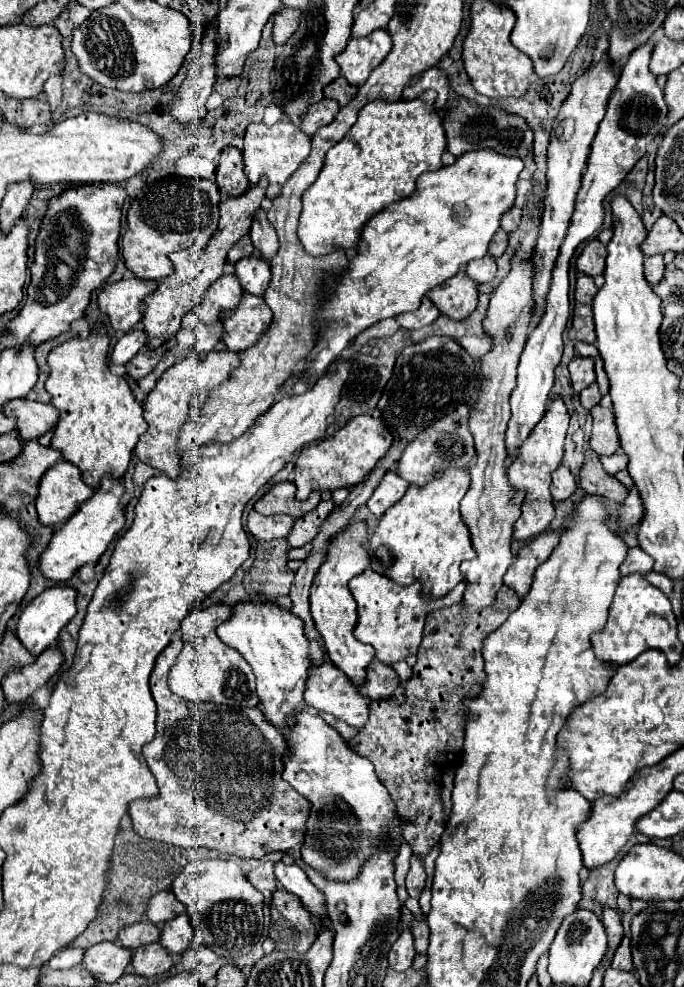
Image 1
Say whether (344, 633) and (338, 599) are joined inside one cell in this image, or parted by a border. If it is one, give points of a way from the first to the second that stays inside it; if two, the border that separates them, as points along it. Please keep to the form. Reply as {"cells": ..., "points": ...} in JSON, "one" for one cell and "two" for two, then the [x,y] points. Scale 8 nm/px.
{"cells":"one","points":[[343,615]]}

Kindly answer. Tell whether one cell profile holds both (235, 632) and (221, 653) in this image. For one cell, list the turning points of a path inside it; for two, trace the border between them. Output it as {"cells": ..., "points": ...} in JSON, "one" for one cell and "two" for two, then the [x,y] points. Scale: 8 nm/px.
{"cells":"two","points":[[231,606],[229,617],[224,623],[218,625],[216,633],[228,647],[236,649],[250,664],[255,675],[256,691],[260,696],[259,706]]}

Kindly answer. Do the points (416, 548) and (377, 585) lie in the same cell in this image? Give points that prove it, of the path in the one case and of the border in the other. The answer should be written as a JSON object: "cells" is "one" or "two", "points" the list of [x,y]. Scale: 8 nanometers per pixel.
{"cells":"two","points":[[370,566],[376,573],[384,575],[385,578],[391,579],[391,582],[398,585],[408,586],[415,582],[421,584],[423,597]]}

